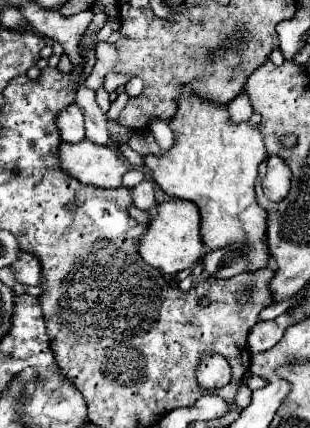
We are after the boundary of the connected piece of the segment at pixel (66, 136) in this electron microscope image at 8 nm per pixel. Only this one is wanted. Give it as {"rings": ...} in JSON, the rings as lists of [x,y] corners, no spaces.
{"rings":[[[71,104],[71,106],[63,108],[63,112],[59,112],[57,128],[59,128],[59,136],[63,142],[75,144],[75,142],[81,142],[85,138],[83,112],[79,110],[77,104]]]}

